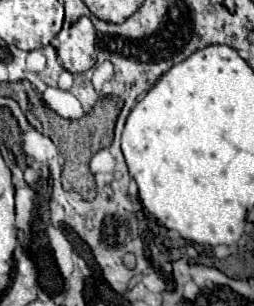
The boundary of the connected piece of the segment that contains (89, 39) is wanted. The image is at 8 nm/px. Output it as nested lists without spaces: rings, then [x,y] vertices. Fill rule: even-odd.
[[[82,16],[76,24],[70,26],[66,38],[56,50],[62,66],[72,74],[90,70],[96,62],[96,38],[97,32],[90,18]]]

